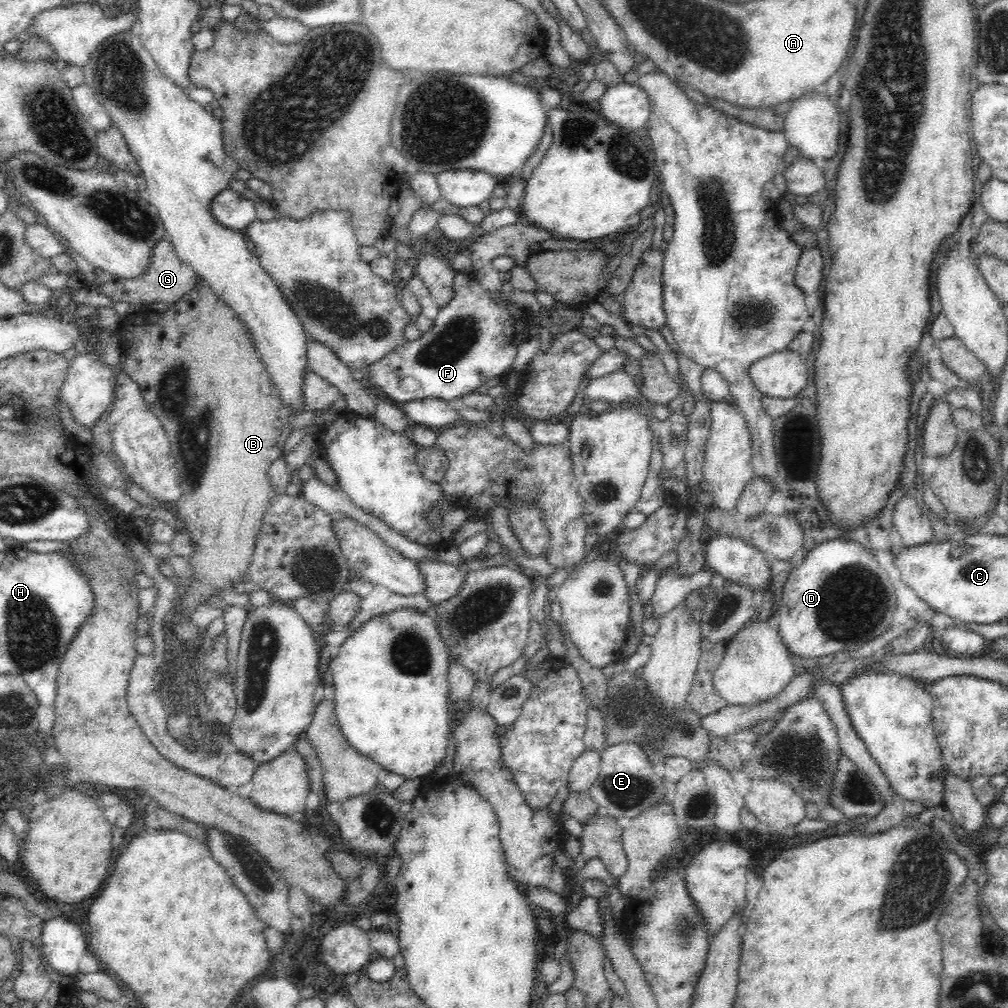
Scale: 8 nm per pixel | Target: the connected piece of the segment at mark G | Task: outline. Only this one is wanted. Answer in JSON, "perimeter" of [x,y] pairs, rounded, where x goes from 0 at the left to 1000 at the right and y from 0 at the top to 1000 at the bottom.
{"perimeter":[[[161,237],[155,240],[153,246],[151,246],[150,258],[146,268],[136,276],[119,275],[115,277],[115,274],[95,266],[93,266],[92,271],[91,287],[105,293],[111,299],[111,302],[121,300],[135,305],[153,300],[167,302],[176,300],[187,291],[187,288],[193,284],[196,277],[190,264],[188,264],[185,260],[180,260],[174,252],[169,237]]]}

